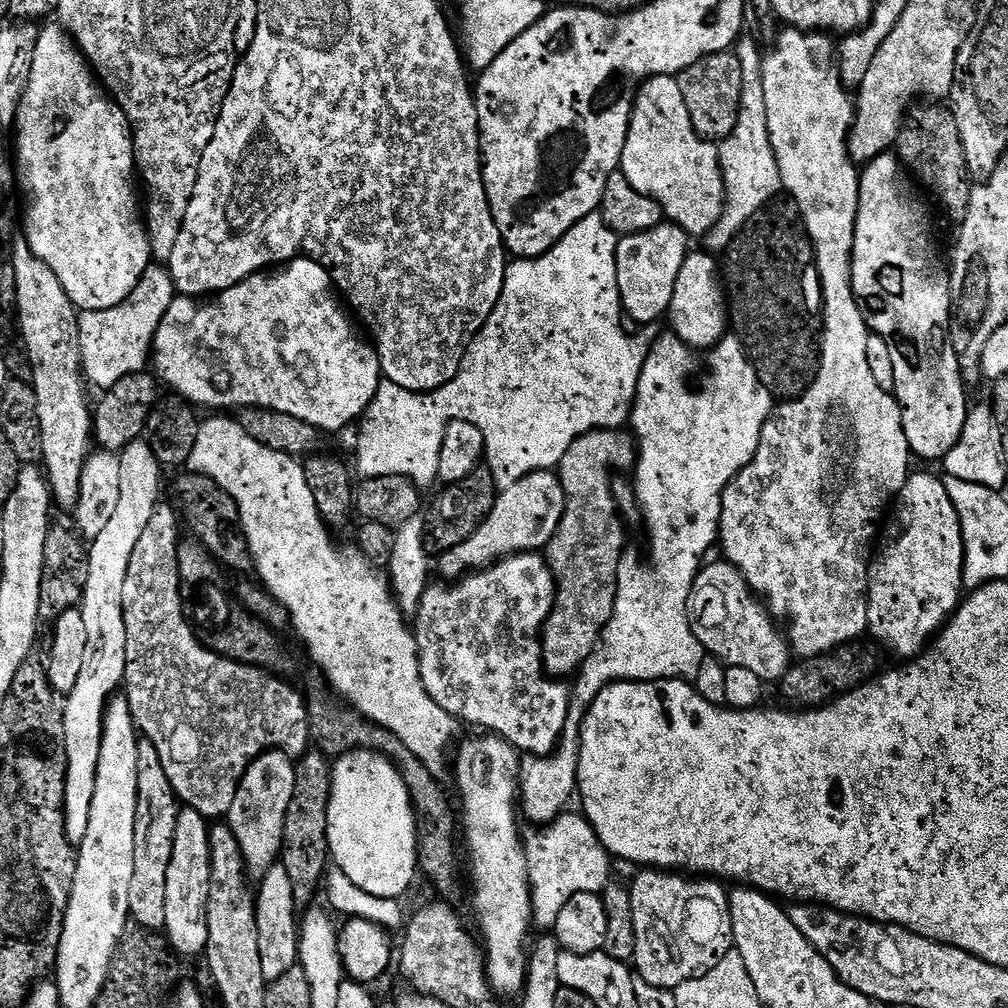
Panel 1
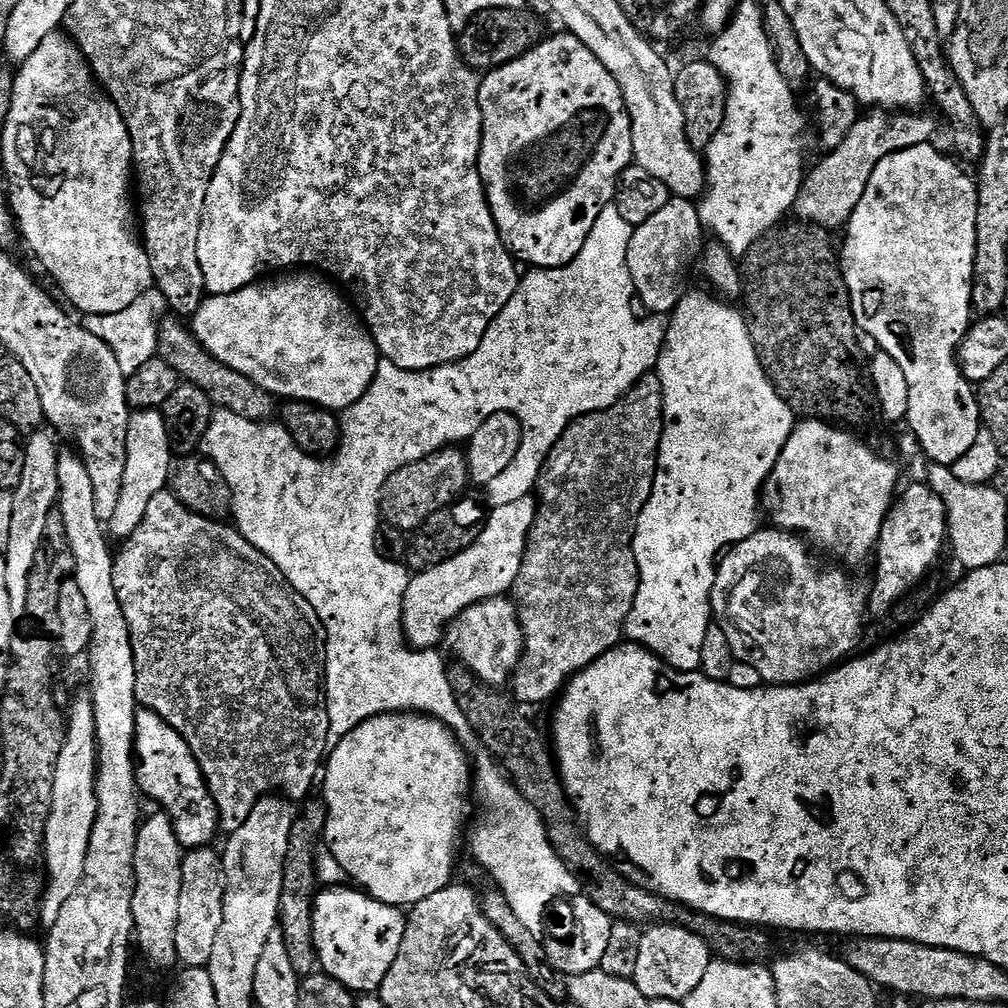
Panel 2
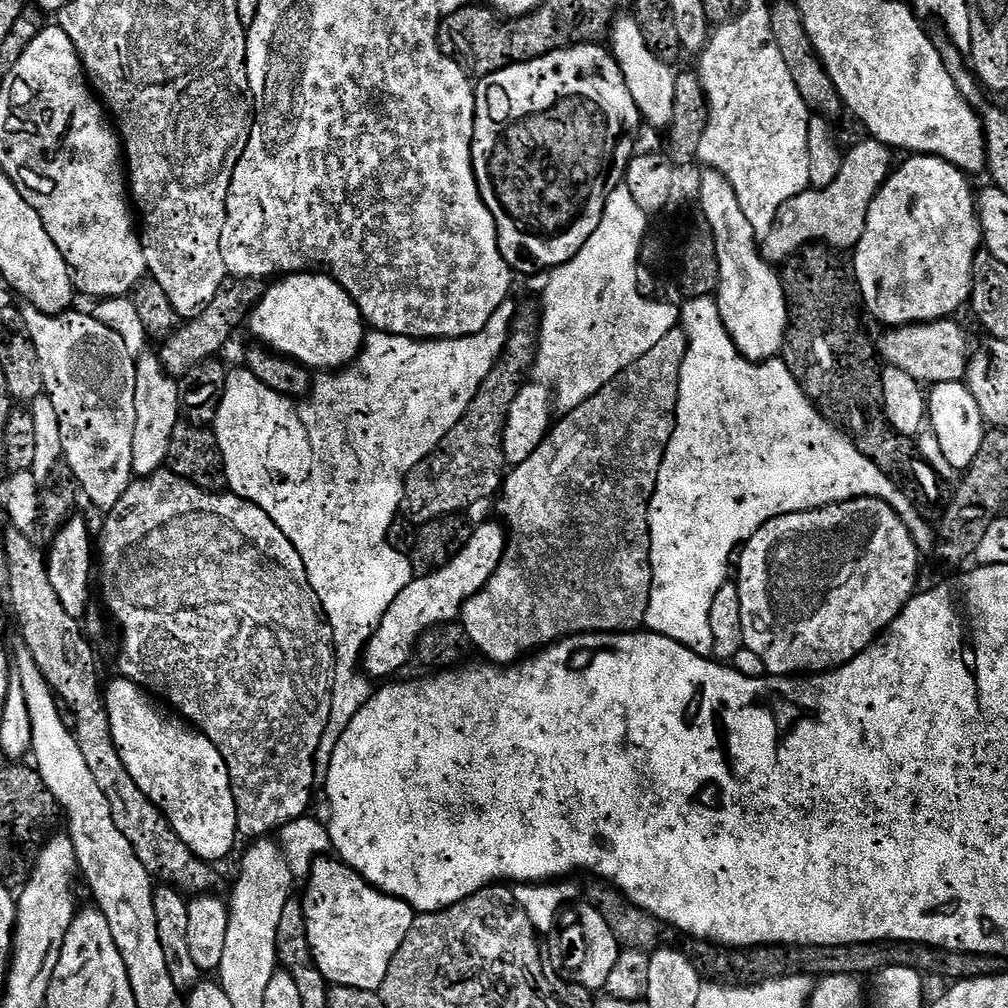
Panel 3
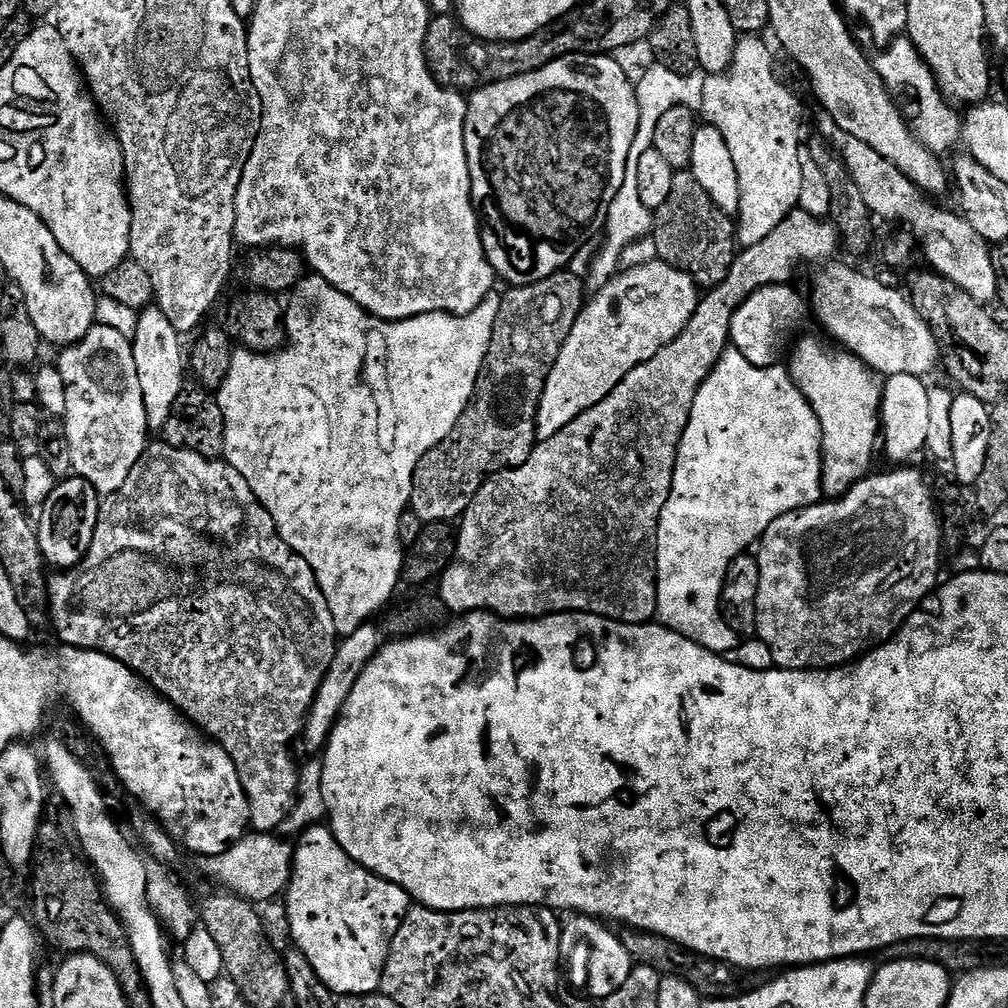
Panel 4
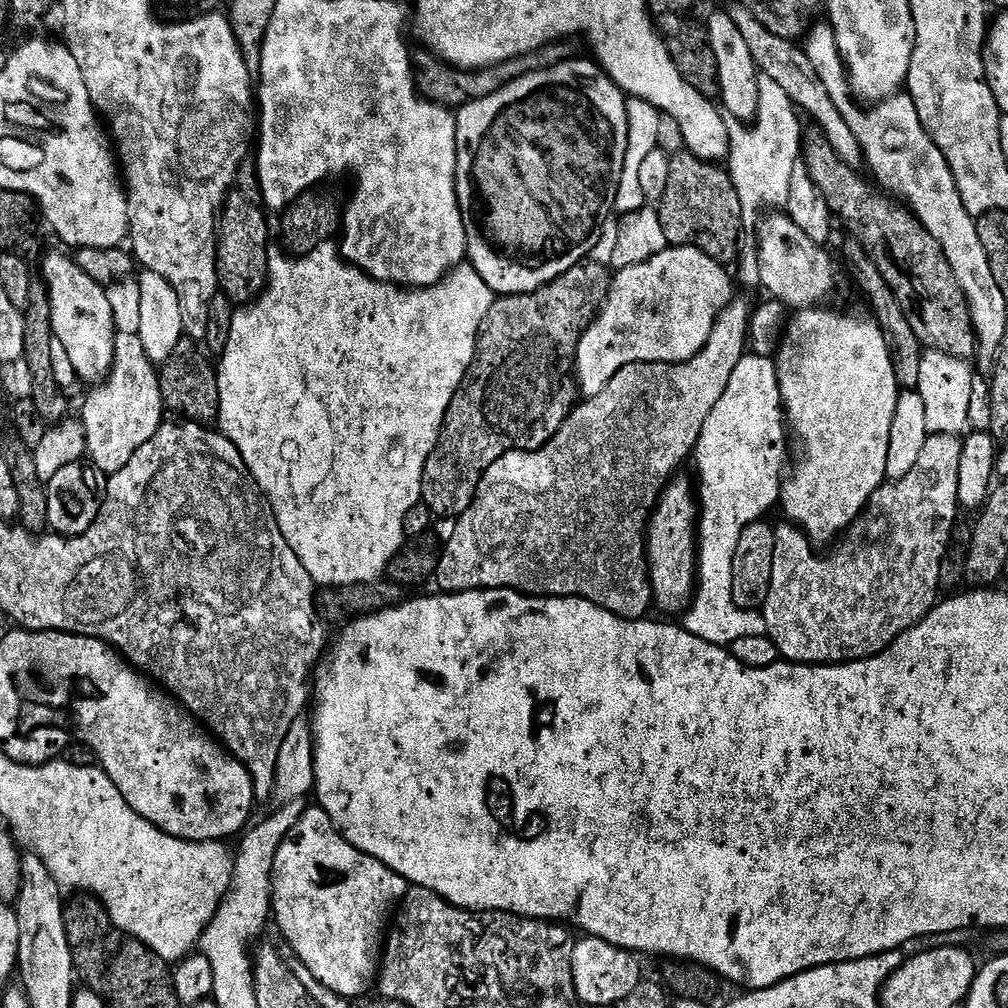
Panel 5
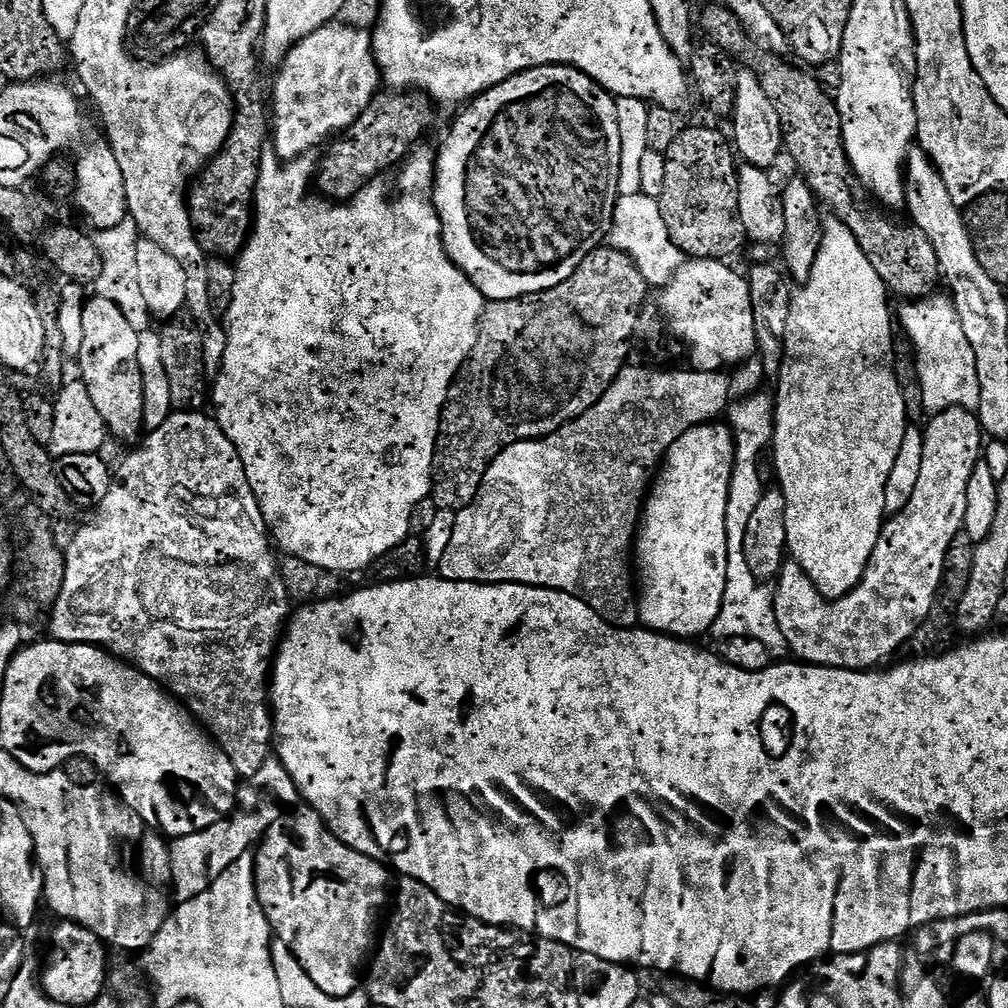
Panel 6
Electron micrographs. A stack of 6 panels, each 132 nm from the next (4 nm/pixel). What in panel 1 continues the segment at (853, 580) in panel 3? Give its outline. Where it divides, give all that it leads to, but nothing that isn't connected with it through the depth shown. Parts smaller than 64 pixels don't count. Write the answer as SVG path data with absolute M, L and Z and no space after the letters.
M708 562L701 567L688 599L688 617L698 642L709 657L722 660L725 665L746 666L746 670L754 670L754 674L758 674L758 678L762 678L765 682L781 681L794 664L794 653L788 643L787 635L768 611L764 601L753 592L740 569L734 564L719 563Z

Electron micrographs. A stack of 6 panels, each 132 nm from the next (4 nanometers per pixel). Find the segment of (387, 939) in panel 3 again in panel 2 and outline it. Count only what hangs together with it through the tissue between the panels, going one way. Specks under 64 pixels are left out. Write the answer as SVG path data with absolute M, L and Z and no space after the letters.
M328 886L316 893L314 906L316 958L323 975L334 978L339 984L346 986L349 992L372 994L380 989L382 978L386 978L390 966L394 966L394 958L398 958L398 946L402 946L402 938L406 930L406 916L397 905L384 904L363 890L346 887Z

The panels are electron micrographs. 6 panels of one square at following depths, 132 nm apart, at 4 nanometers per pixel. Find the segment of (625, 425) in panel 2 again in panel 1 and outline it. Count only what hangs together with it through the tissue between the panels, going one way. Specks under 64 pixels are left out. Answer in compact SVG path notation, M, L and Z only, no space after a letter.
M598 428L582 434L566 450L560 459L558 475L566 494L566 510L562 514L562 522L548 543L546 559L552 576L556 579L556 605L548 615L540 645L544 651L544 671L553 678L568 678L579 673L580 667L590 658L596 645L601 643L604 628L610 622L610 614L614 614L614 598L618 586L618 562L624 557L625 521L616 506L612 493L614 473L612 468L629 468L638 460L638 445L633 433L628 430Z

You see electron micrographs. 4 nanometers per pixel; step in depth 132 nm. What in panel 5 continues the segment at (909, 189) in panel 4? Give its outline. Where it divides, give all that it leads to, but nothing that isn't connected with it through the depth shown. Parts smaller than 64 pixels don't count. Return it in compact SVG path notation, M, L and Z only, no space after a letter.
M733 7L731 14L734 18L734 26L742 30L742 38L746 38L746 46L750 46L750 54L754 58L757 69L774 82L778 82L801 113L809 112L816 119L815 127L823 132L830 146L834 146L838 158L853 166L859 165L862 153L858 138L854 138L854 130L846 126L846 118L842 118L838 106L832 101L831 94L826 90L824 81L814 70L814 66L810 66L810 58L804 53L803 47L799 43L784 40L778 34L766 30L766 26L762 26L762 22L758 22L756 15L748 8Z

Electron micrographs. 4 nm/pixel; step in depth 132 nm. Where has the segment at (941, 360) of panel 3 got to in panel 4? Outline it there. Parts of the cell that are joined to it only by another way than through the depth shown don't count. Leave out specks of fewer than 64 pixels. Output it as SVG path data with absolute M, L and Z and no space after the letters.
M829 263L816 276L812 284L812 308L816 311L816 320L837 340L835 343L841 349L856 356L864 365L872 369L873 373L887 378L898 374L910 374L921 378L927 377L927 372L938 364L938 345L930 326L918 314L911 299L904 296L896 288L875 280L872 276L863 276L844 264Z

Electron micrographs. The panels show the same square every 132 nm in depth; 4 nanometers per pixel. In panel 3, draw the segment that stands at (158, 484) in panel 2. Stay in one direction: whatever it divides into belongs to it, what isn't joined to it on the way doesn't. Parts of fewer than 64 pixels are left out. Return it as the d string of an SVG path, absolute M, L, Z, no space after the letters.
M148 350L136 360L136 393L134 394L134 444L132 471L137 477L153 476L165 467L170 450L170 438L181 423L180 386L160 365L160 357Z

